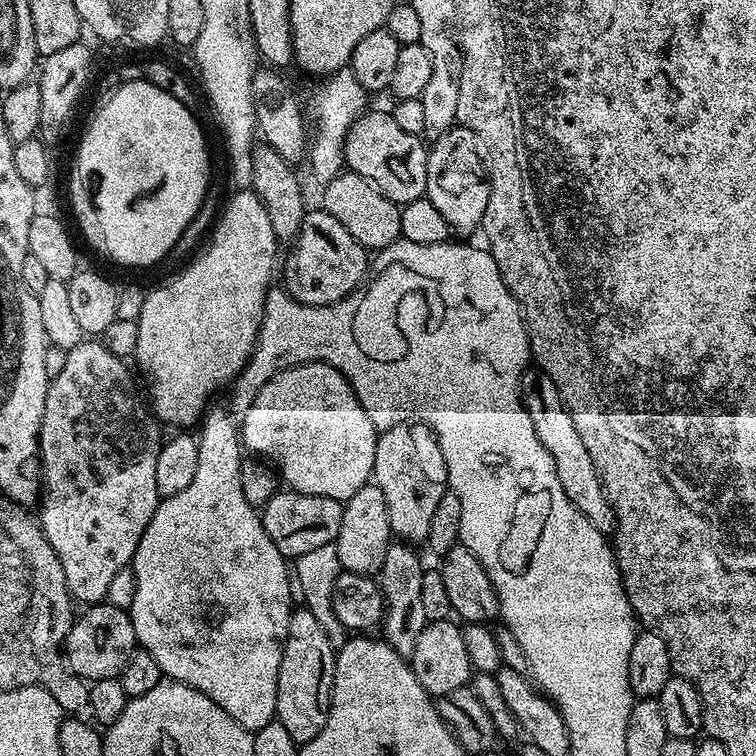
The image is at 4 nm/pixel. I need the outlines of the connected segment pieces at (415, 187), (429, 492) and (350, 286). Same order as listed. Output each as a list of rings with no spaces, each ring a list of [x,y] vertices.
[[[365,110],[352,121],[344,138],[344,164],[347,171],[366,178],[366,182],[373,184],[395,204],[409,204],[426,193],[428,148],[420,136],[401,130],[398,122],[394,122],[391,111]]]
[[[419,422],[383,429],[376,437],[372,480],[386,497],[393,537],[411,544],[425,541],[434,509],[448,488],[448,467],[432,429]]]
[[[323,210],[305,211],[301,226],[297,231],[292,253],[288,261],[283,261],[284,281],[282,287],[289,292],[299,304],[326,306],[337,304],[355,292],[368,276],[369,253],[362,245],[334,218]]]

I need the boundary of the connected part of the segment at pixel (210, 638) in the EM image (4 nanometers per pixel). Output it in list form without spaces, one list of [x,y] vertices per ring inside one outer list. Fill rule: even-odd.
[[[209,407],[202,417],[199,425],[198,439],[198,466],[194,470],[194,478],[186,490],[178,490],[178,494],[165,496],[161,499],[160,505],[154,510],[154,518],[150,518],[150,526],[142,534],[138,542],[138,550],[134,554],[130,565],[130,573],[136,579],[136,589],[132,592],[132,608],[130,615],[136,643],[141,648],[145,648],[154,662],[158,662],[161,673],[167,679],[177,680],[191,688],[197,688],[206,698],[218,702],[234,722],[238,722],[247,728],[249,732],[255,733],[262,726],[273,723],[276,720],[276,699],[278,698],[278,666],[282,666],[282,650],[284,649],[284,639],[288,633],[288,623],[294,611],[292,596],[294,600],[294,584],[290,579],[289,561],[270,542],[270,534],[266,534],[264,521],[261,513],[250,502],[246,502],[246,494],[242,494],[242,441],[238,431],[238,424],[230,415],[229,409]]]

